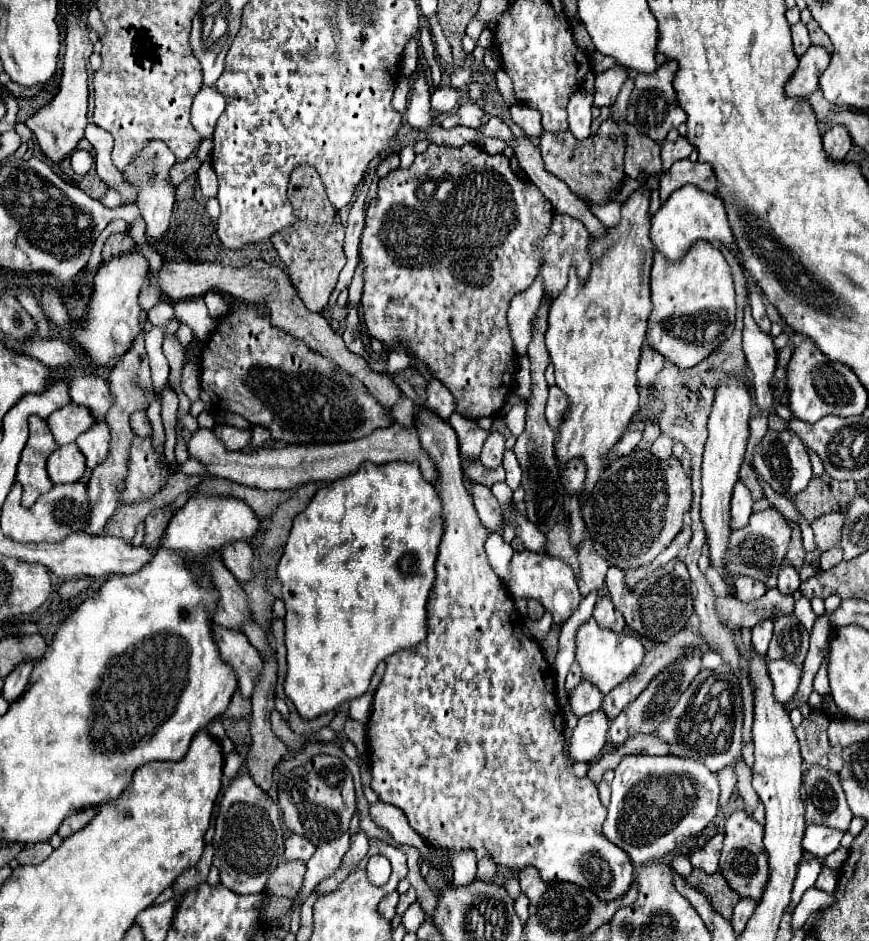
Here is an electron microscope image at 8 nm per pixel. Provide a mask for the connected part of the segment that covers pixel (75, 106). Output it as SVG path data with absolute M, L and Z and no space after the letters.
M70 13L66 19L66 53L64 53L64 73L60 81L58 95L44 105L36 115L32 115L26 121L26 127L32 129L42 153L52 159L52 163L62 161L68 153L72 153L78 145L78 141L84 137L86 129L86 105L88 105L88 75L86 75L86 63L92 55L92 43L88 39L88 29L82 19L78 19L80 13Z

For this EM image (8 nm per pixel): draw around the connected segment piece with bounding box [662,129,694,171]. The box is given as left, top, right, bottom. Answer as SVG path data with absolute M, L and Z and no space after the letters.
M672 129L662 143L662 171L668 171L678 159L688 159L692 149L694 147L688 143L688 139L682 137L676 129Z

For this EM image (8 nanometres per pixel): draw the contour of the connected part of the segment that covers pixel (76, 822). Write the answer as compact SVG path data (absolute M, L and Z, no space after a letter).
M82 809L82 811L76 811L74 815L70 815L70 817L66 817L66 819L62 821L58 833L60 833L62 837L68 837L68 835L76 833L78 829L86 827L86 825L94 819L94 815L96 815L94 809Z

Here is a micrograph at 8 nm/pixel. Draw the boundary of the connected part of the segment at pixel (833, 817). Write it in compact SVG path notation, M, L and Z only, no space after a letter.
M812 765L802 775L806 787L806 825L826 825L840 831L846 831L852 821L852 811L846 803L840 779L834 771Z

